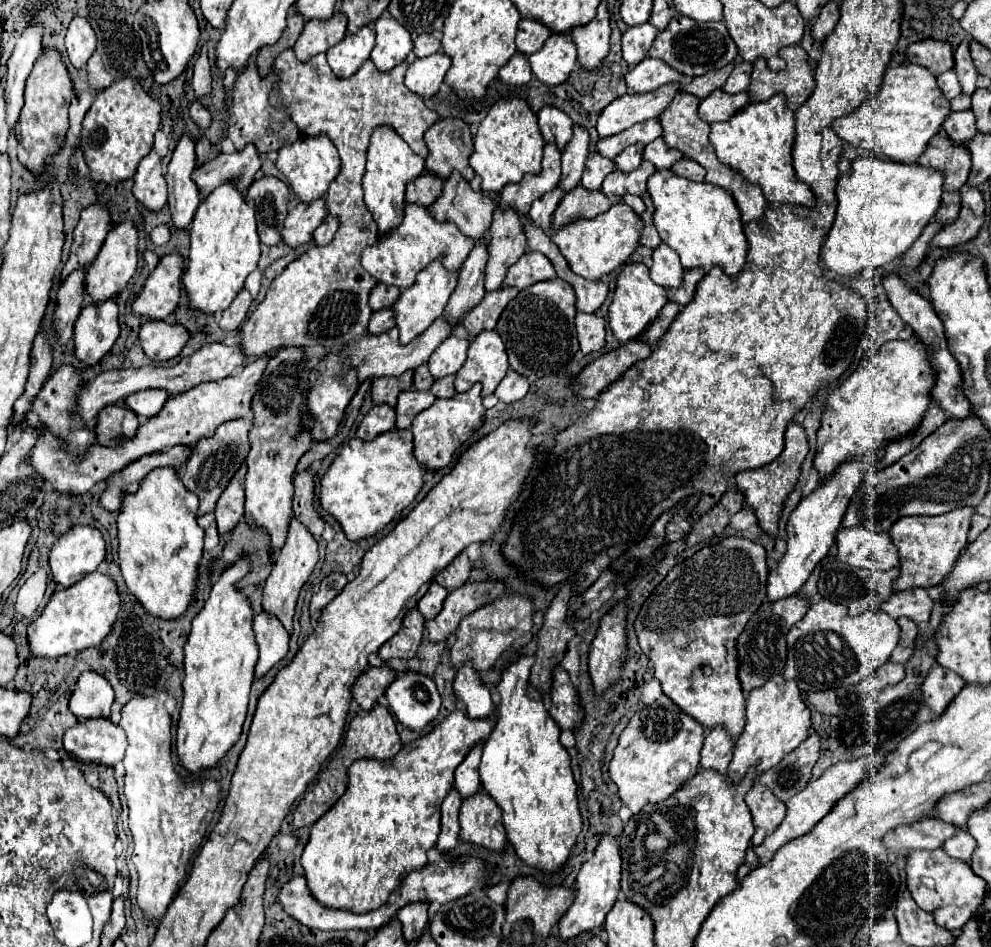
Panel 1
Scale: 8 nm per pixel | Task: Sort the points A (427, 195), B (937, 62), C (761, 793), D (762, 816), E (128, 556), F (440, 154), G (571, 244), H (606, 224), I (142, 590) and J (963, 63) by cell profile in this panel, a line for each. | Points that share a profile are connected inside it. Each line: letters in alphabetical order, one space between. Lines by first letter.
A
B
C D
E I
F
G H
J

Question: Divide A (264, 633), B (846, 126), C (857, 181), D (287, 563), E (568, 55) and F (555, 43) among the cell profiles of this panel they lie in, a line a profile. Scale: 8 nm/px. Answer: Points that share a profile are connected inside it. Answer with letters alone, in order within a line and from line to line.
A
B
C
D
E F

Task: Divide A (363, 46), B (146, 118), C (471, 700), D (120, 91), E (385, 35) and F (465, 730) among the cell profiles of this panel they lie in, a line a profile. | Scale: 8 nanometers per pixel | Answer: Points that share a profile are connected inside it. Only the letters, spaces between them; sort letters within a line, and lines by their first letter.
A
B D
C
E
F

